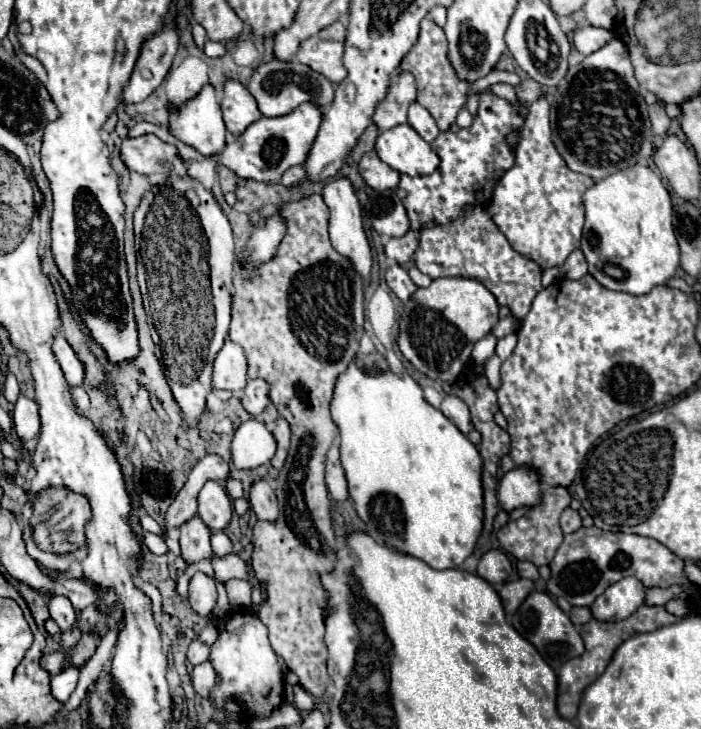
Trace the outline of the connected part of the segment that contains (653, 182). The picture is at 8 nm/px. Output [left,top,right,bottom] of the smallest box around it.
[582,164,680,294]

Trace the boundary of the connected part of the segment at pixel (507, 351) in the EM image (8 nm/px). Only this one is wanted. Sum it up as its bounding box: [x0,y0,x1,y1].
[496,332,516,360]

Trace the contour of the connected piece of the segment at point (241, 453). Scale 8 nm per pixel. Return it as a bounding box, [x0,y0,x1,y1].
[232,418,276,470]

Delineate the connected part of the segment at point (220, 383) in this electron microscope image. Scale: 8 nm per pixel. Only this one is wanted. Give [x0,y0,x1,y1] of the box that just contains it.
[212,340,248,392]

